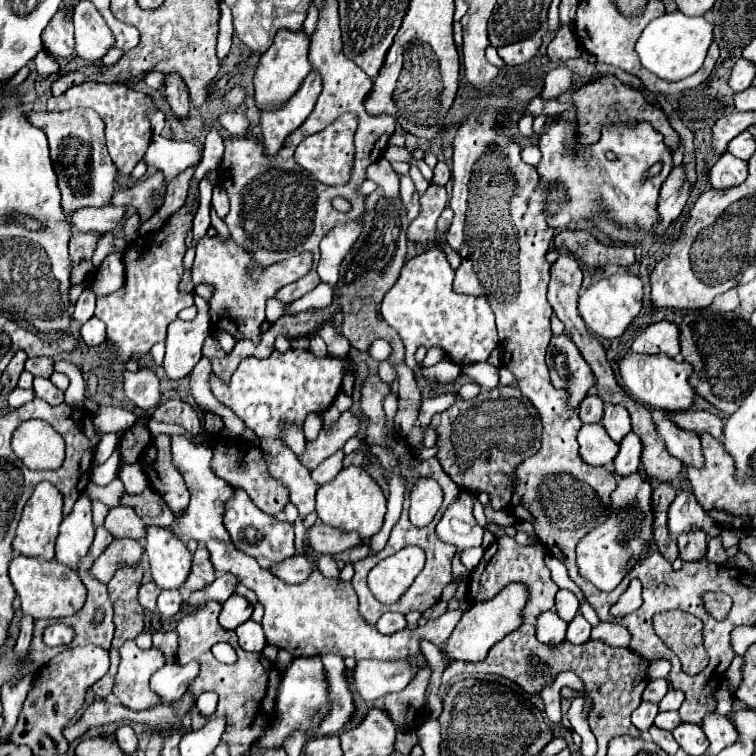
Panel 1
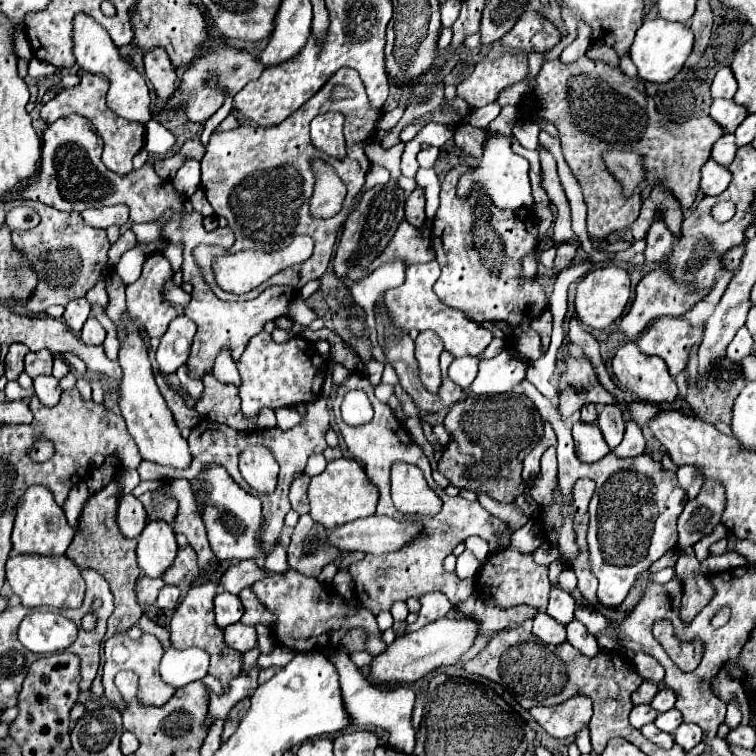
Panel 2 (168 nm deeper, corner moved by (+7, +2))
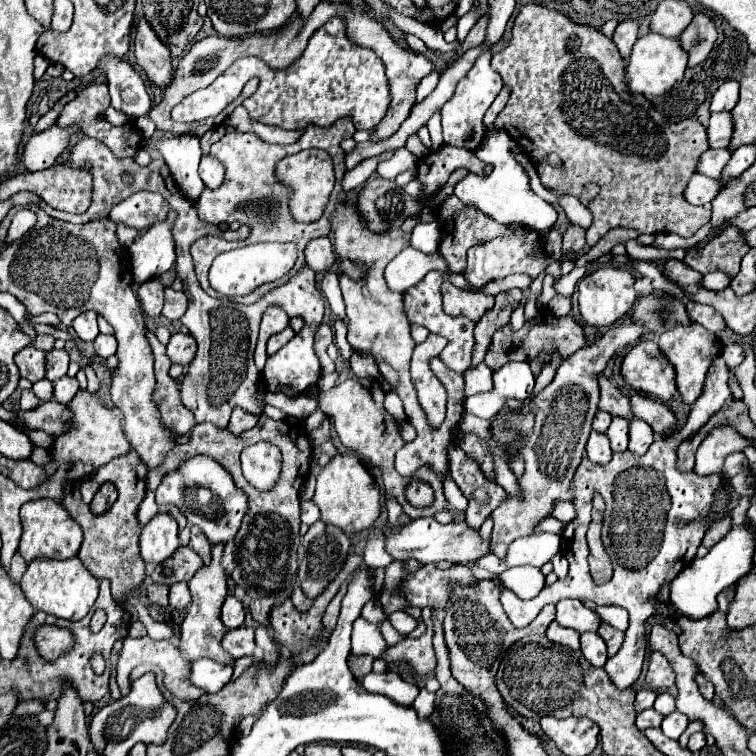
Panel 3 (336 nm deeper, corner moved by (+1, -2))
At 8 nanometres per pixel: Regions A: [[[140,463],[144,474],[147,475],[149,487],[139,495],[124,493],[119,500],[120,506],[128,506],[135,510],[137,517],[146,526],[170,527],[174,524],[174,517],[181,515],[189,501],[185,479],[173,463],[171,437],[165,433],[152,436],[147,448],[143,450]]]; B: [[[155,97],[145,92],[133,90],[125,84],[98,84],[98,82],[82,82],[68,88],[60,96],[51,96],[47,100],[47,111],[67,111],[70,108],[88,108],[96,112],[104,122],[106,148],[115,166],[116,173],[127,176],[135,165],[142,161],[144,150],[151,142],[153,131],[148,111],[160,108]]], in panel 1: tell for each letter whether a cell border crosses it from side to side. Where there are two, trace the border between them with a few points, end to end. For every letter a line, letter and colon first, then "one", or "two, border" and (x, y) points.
A: two, border (149, 487), (159, 494), (175, 515)
B: one

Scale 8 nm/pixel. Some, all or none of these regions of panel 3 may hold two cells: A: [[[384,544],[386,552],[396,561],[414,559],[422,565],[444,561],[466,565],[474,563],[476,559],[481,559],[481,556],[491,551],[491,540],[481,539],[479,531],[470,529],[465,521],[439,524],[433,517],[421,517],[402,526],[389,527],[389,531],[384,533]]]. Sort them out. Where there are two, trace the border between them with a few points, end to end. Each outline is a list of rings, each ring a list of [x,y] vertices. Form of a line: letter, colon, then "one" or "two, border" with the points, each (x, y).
A: one

